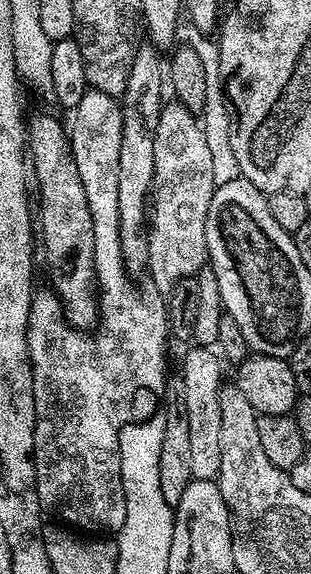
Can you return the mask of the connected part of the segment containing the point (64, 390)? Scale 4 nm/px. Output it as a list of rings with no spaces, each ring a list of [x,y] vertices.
[[[88,88],[79,103],[68,110],[67,132],[69,146],[75,159],[75,167],[79,171],[79,179],[83,179],[83,191],[87,191],[87,203],[91,207],[91,219],[95,223],[95,259],[93,266],[97,272],[97,292],[99,294],[99,324],[95,332],[74,329],[67,323],[65,312],[61,306],[61,300],[57,298],[52,288],[38,288],[31,299],[29,308],[29,326],[25,329],[27,343],[29,344],[29,362],[33,365],[33,398],[35,399],[35,423],[33,424],[33,470],[37,476],[37,498],[41,501],[42,510],[46,514],[54,513],[58,522],[72,527],[78,531],[96,531],[101,535],[116,535],[123,527],[123,519],[127,519],[127,503],[123,491],[123,479],[121,478],[121,460],[119,459],[119,431],[127,424],[138,421],[148,421],[154,413],[162,408],[165,396],[165,340],[170,340],[169,315],[167,301],[162,294],[152,287],[146,287],[140,293],[133,286],[134,278],[123,263],[123,251],[119,239],[119,146],[123,139],[123,115],[121,114],[120,100],[111,95],[105,95],[103,91]]]

